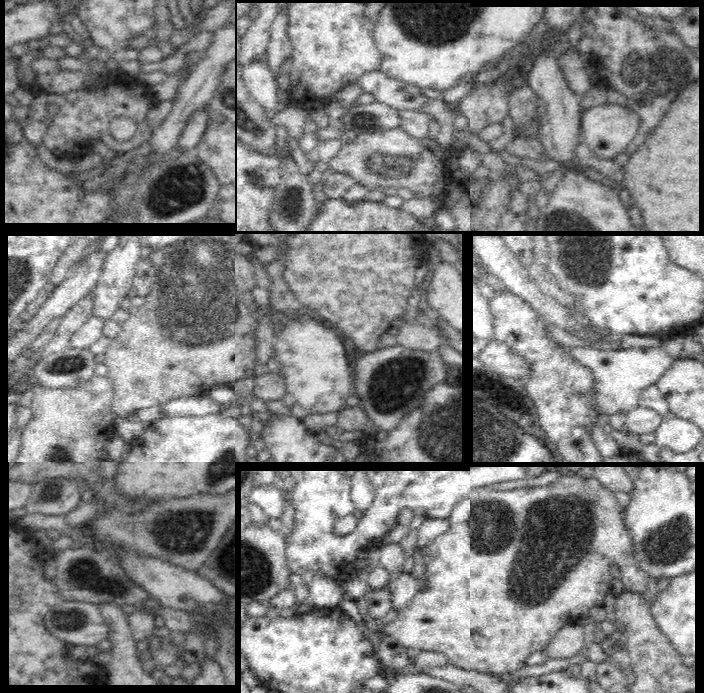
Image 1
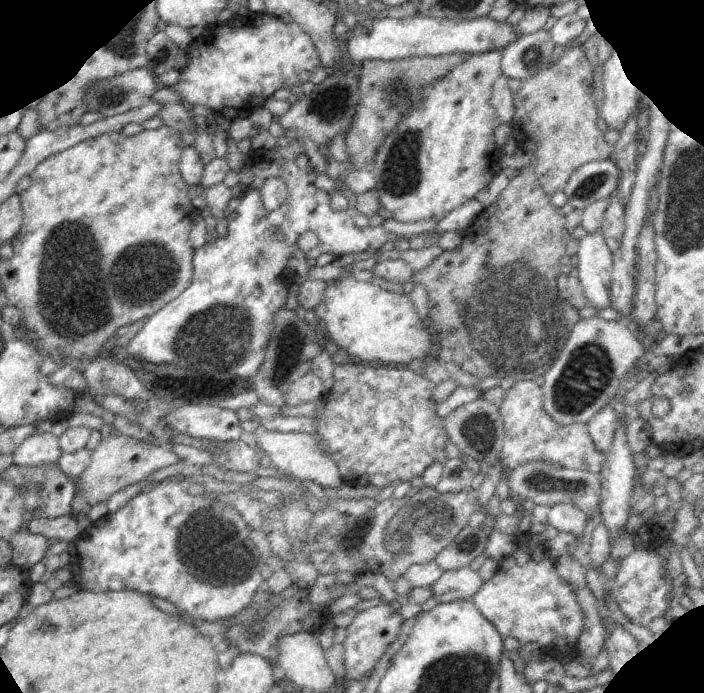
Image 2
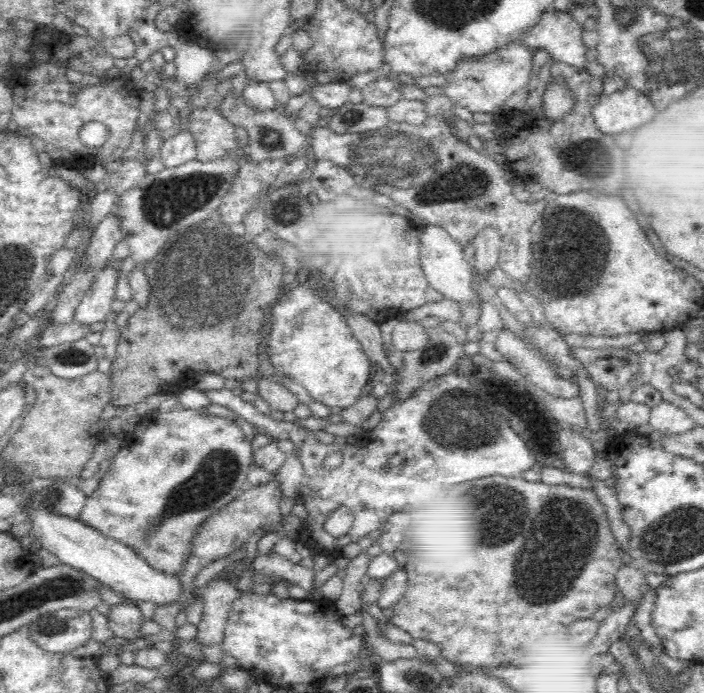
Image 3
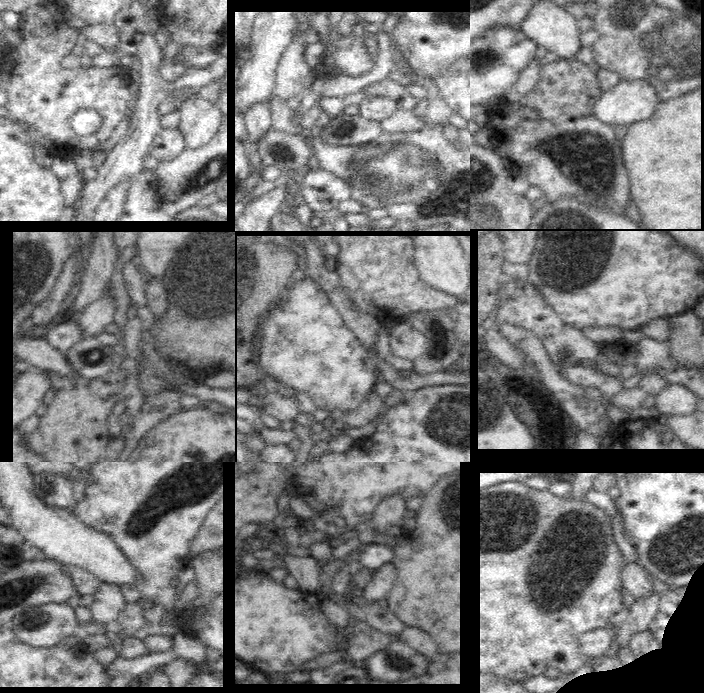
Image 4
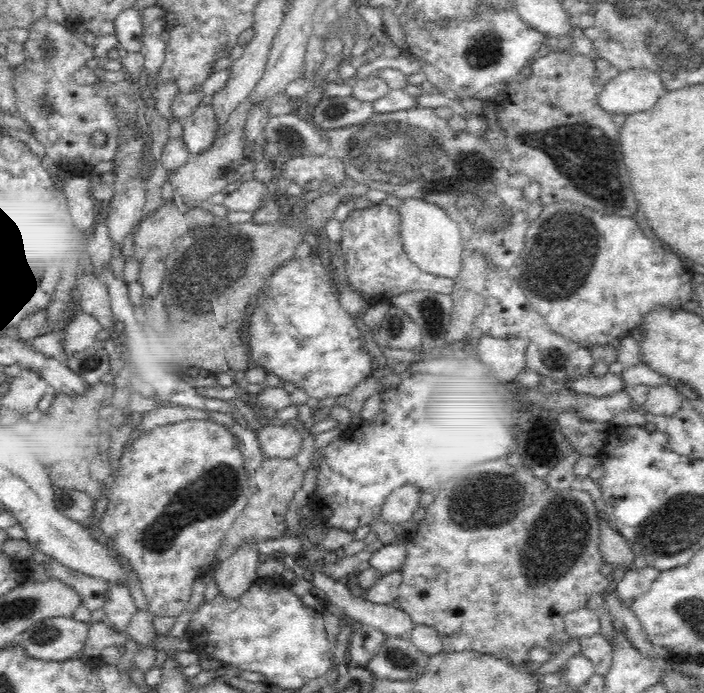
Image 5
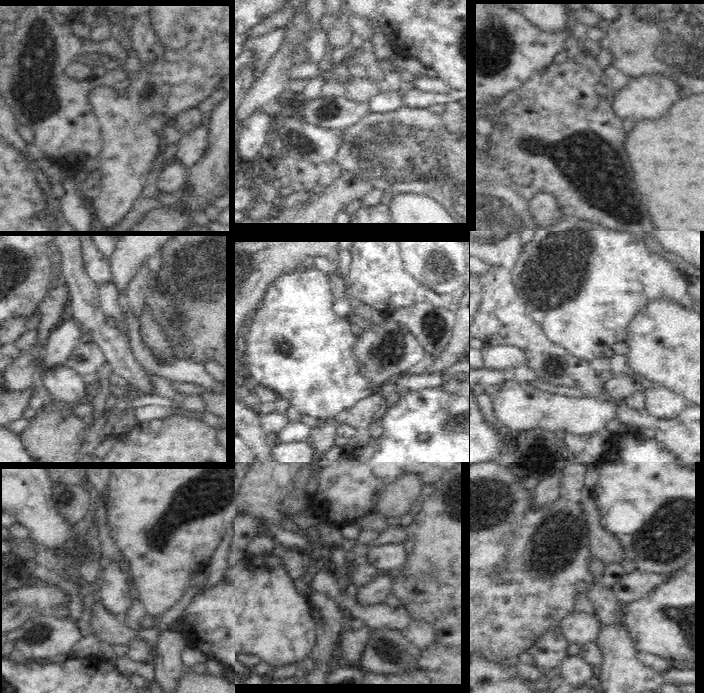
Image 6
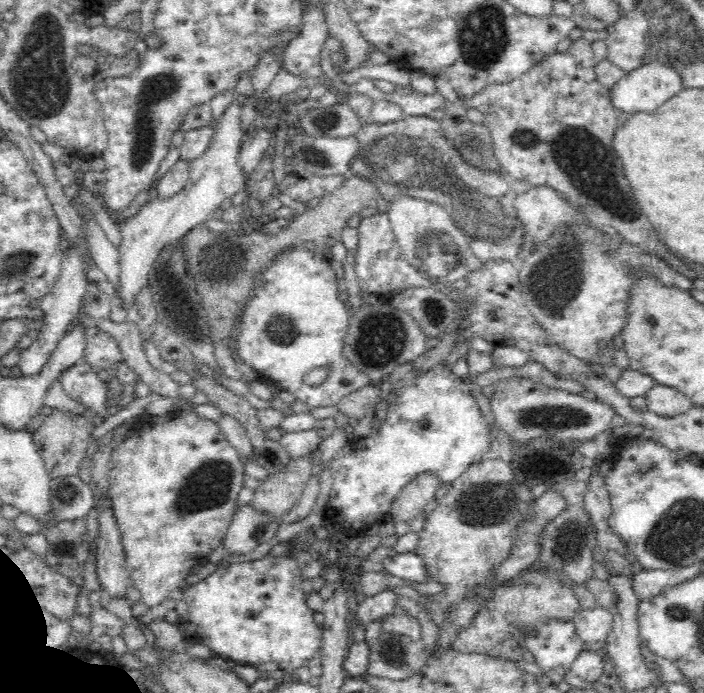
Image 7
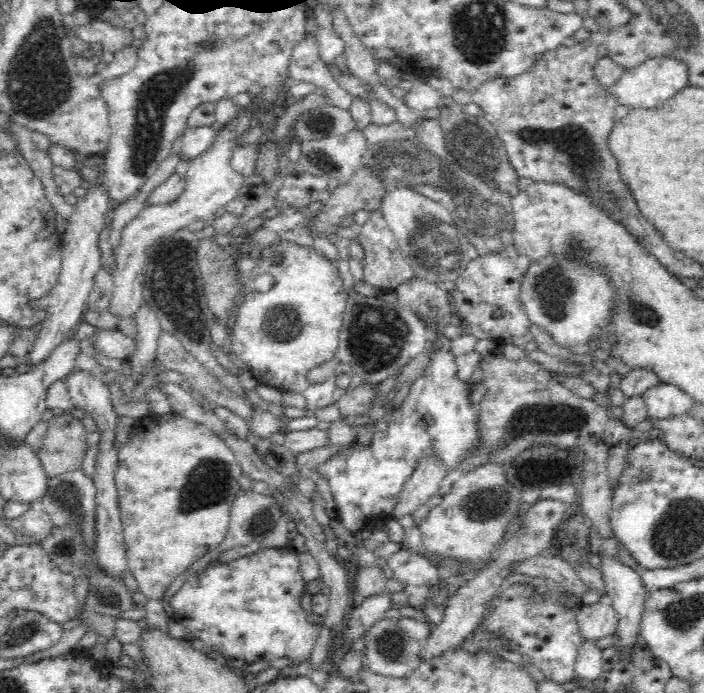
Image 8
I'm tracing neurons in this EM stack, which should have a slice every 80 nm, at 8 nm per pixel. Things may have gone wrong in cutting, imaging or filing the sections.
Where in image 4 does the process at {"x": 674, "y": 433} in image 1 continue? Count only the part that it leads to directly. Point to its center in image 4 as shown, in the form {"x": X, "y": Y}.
{"x": 675, "y": 400}

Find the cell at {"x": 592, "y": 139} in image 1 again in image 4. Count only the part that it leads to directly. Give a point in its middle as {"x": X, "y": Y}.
{"x": 631, "y": 102}

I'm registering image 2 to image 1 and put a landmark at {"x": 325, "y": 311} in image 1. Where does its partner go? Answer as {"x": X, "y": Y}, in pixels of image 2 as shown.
{"x": 388, "y": 369}

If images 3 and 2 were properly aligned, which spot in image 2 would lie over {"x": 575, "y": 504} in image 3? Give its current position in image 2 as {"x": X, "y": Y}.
{"x": 80, "y": 329}

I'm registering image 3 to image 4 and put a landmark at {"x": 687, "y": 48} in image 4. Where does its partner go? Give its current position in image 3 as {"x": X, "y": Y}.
{"x": 690, "y": 50}

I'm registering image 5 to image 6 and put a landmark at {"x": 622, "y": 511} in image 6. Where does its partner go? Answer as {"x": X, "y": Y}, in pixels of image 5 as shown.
{"x": 628, "y": 504}

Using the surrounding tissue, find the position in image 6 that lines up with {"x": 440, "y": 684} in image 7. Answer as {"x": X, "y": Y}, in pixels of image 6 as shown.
{"x": 431, "y": 674}

